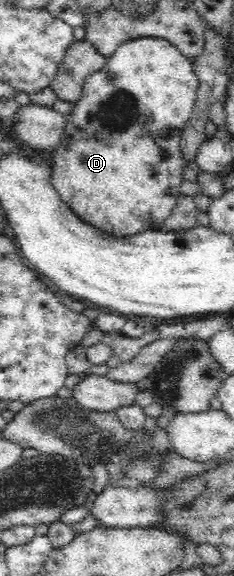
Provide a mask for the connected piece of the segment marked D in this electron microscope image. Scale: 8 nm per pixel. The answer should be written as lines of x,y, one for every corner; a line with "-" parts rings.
139,37
135,40
128,40
111,56
107,57
104,68
86,77
86,85
82,91
82,97
75,102
70,113
66,116
66,127
62,133
62,141
54,150
54,161
51,166
52,185
58,192
60,199
68,204
68,207
75,213
77,218
91,227
99,229
110,237
132,237
142,231
156,231
162,228
165,219
170,217
171,211
176,207
177,199
182,193
179,188
183,180
183,169
186,162
181,152
181,135
186,122
189,120
196,103
199,89
199,79
194,72
193,60
187,58
176,46
168,40
155,37

